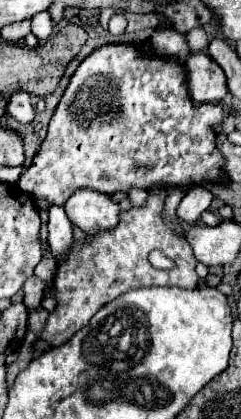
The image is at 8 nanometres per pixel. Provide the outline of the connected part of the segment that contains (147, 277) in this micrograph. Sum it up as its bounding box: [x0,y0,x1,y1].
[43,190,197,346]

